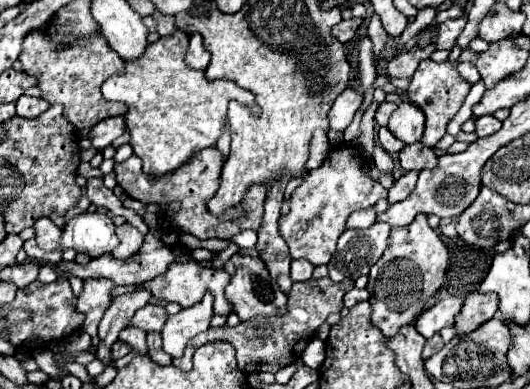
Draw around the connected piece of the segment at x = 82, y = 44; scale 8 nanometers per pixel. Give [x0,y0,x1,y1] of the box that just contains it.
[19,25,127,129]

